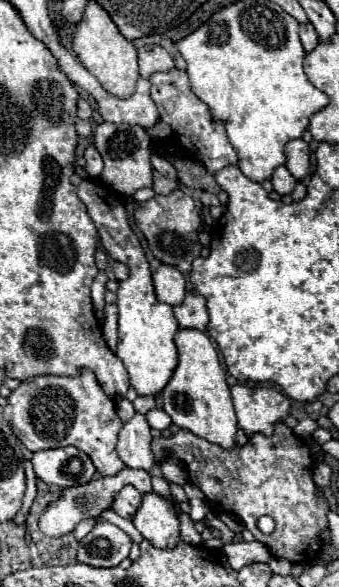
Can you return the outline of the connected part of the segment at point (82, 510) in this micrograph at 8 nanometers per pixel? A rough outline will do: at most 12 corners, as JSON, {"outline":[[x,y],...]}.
{"outline":[[146,470],[64,488],[40,518],[46,536],[62,536],[82,518],[98,518],[116,492],[132,484],[150,492]]}

